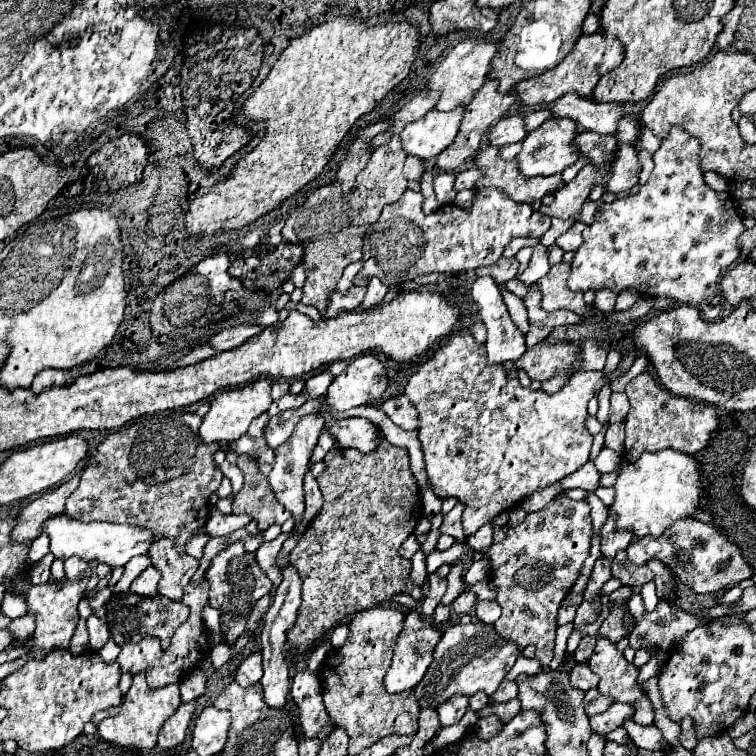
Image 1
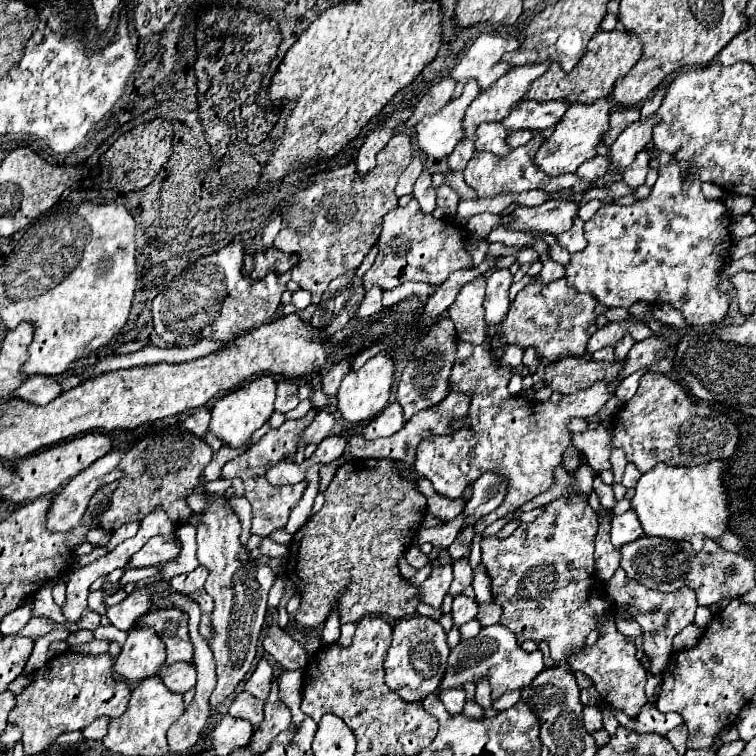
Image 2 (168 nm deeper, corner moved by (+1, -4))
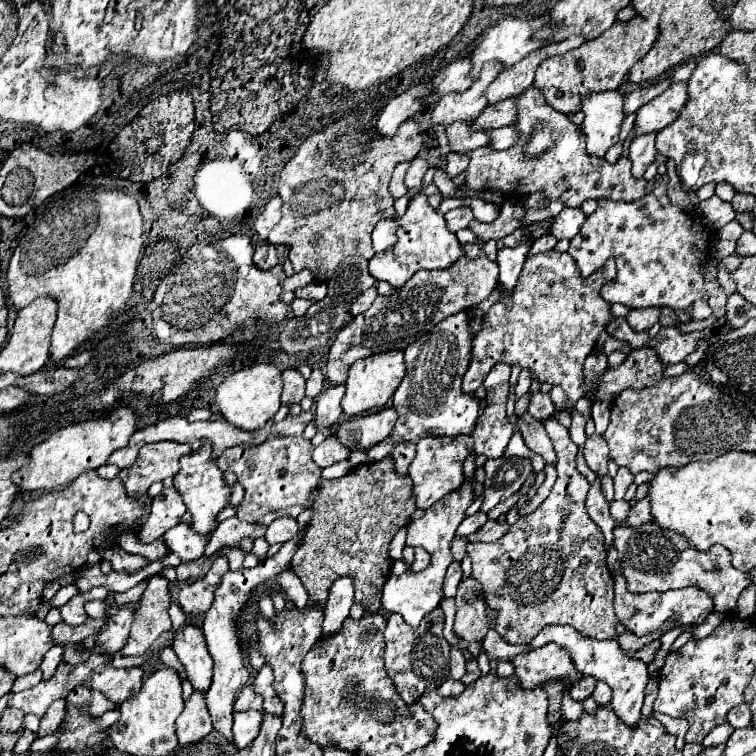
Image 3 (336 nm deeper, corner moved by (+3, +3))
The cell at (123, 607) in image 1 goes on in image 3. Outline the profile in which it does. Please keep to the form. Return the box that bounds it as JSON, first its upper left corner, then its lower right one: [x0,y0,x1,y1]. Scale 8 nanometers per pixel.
[172,626,214,694]

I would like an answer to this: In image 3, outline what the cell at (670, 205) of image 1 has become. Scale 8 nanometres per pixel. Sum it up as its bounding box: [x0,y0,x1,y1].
[568,180,712,320]

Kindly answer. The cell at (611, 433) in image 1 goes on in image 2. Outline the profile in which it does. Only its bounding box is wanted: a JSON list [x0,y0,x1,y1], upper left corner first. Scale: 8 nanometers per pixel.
[610,447,626,481]

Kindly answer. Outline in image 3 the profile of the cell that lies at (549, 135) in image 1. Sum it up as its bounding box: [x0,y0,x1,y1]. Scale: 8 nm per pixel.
[582,90,626,158]

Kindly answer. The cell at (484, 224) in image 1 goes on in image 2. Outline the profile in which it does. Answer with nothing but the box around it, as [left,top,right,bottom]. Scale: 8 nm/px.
[362,199,472,291]

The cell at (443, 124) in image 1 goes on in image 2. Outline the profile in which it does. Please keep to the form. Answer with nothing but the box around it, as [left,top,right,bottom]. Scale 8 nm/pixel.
[416,81,480,159]

